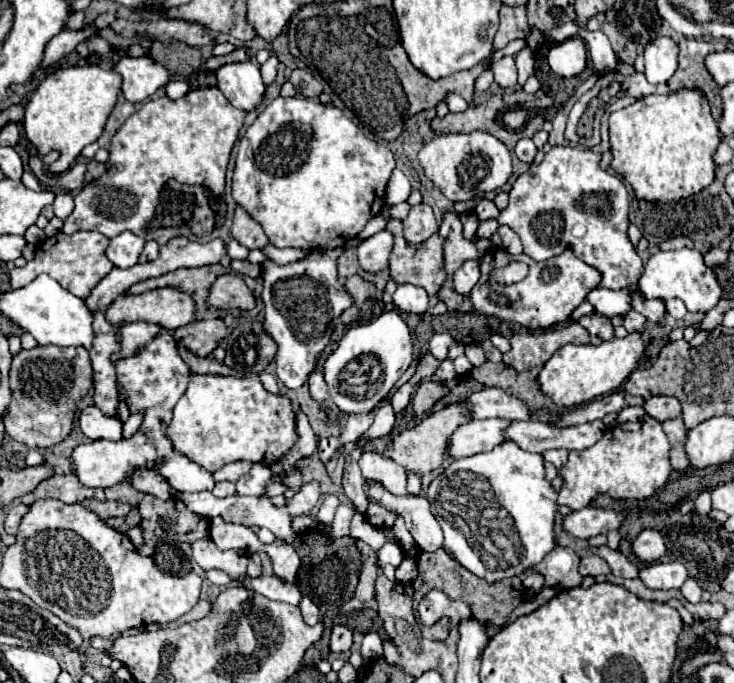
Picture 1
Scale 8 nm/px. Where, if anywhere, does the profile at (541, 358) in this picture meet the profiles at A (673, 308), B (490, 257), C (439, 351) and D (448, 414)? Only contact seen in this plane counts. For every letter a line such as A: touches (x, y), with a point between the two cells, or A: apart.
A: apart
B: touches (536, 330)
C: apart
D: apart

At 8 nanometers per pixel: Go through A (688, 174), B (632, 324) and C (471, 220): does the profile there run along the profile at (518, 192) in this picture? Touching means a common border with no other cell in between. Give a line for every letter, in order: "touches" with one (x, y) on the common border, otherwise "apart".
A: touches (621, 178)
B: touches (639, 313)
C: apart

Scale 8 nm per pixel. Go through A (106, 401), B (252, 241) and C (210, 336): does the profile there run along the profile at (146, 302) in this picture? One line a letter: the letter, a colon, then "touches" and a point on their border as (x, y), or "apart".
A: touches (107, 319)
B: apart
C: touches (184, 325)

